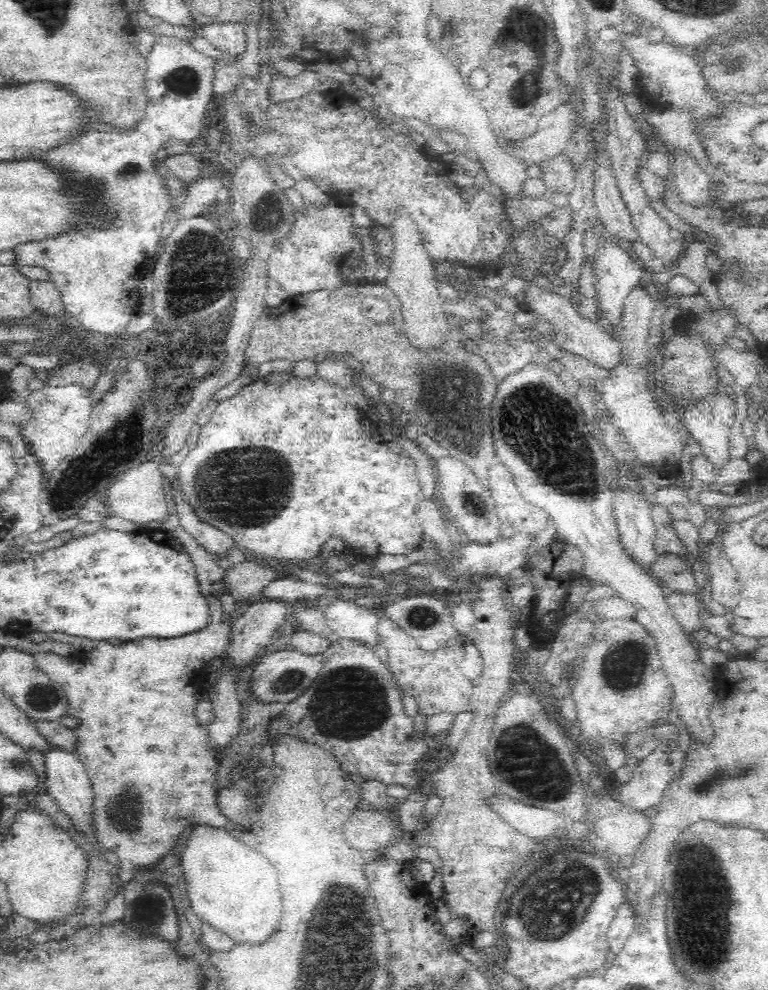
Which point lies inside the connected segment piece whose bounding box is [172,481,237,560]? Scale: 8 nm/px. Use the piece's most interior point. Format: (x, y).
(217, 544)

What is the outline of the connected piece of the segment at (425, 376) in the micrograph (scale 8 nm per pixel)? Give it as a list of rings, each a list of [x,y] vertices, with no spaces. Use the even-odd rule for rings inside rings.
[[[382,282],[380,284],[358,285],[346,284],[338,290],[317,290],[308,294],[290,296],[278,308],[268,308],[262,311],[260,319],[256,322],[250,344],[246,350],[247,365],[261,366],[263,363],[275,360],[287,360],[296,364],[304,358],[316,356],[316,354],[328,354],[328,352],[348,352],[364,367],[363,374],[368,374],[374,383],[382,384],[394,391],[395,403],[399,404],[407,417],[417,422],[423,432],[427,433],[448,450],[448,454],[463,461],[475,474],[484,491],[490,492],[490,466],[497,456],[495,440],[492,432],[491,410],[494,398],[498,394],[498,382],[492,371],[492,367],[486,363],[486,359],[480,355],[479,342],[482,341],[482,333],[479,338],[471,340],[468,334],[464,334],[462,328],[454,328],[450,322],[450,328],[445,340],[432,349],[418,349],[408,339],[403,324],[403,310],[401,302],[392,289]],[[364,298],[384,298],[384,304],[392,310],[392,320],[386,324],[376,324],[370,318],[363,317],[360,303]],[[466,342],[476,342],[473,348],[466,349]]]

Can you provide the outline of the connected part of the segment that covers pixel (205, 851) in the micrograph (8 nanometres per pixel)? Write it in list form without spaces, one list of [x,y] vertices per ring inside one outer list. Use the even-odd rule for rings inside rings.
[[[200,825],[200,828],[192,830],[190,842],[184,849],[183,857],[183,867],[189,882],[190,902],[198,918],[206,923],[206,926],[212,926],[228,934],[234,944],[246,942],[254,948],[268,944],[272,934],[280,930],[280,922],[282,922],[282,894],[278,890],[278,876],[274,876],[274,868],[266,860],[258,858],[256,852],[250,850],[244,842],[235,840],[225,829],[207,825]]]

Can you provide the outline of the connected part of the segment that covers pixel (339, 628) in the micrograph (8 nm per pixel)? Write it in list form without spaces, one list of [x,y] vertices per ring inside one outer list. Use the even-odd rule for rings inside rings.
[[[340,602],[332,603],[327,611],[326,621],[338,638],[358,641],[370,650],[381,644],[376,610],[354,610],[354,605]]]

